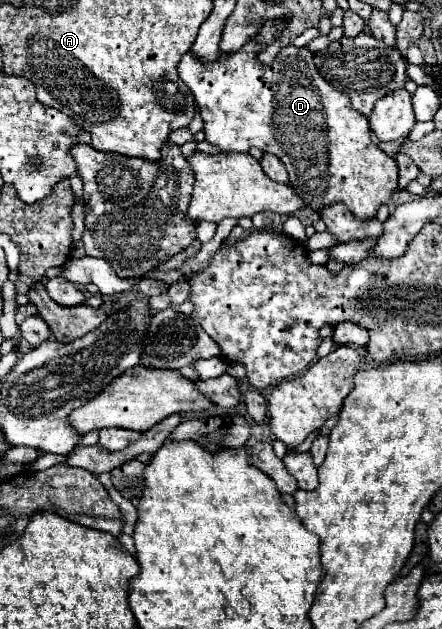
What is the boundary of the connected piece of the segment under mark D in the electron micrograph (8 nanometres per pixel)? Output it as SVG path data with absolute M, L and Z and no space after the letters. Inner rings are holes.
M267 20L259 34L253 36L241 50L229 54L227 58L217 58L215 64L199 64L189 52L179 62L179 76L181 80L191 88L199 112L205 124L205 138L211 144L217 144L223 152L247 152L251 146L273 152L283 162L289 172L289 184L295 188L295 192L305 200L305 203L314 211L318 211L327 204L333 202L345 202L347 208L359 218L369 220L377 214L377 208L381 204L387 204L391 200L391 194L397 190L397 164L391 156L387 156L379 146L371 142L371 128L369 120L351 108L349 96L337 92L315 68L315 54L309 48L295 48L287 46L279 52L279 58L273 60L273 64L259 64L257 56L259 52L271 44L279 32L285 28L285 20ZM325 140L325 164L327 164L327 188L323 188L323 196L315 200L315 148L323 148Z

